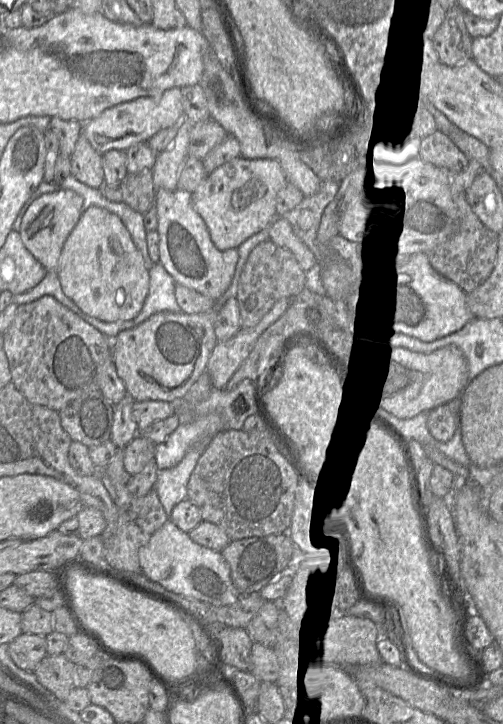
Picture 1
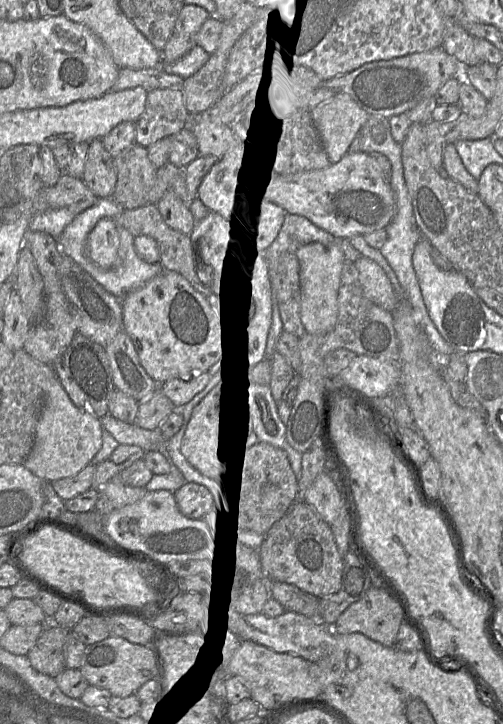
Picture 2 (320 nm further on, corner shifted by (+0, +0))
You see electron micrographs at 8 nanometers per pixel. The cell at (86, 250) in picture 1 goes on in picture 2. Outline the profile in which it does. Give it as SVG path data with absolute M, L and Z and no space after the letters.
M113 219L100 220L89 233L86 254L103 269L111 269L118 263L118 226Z

